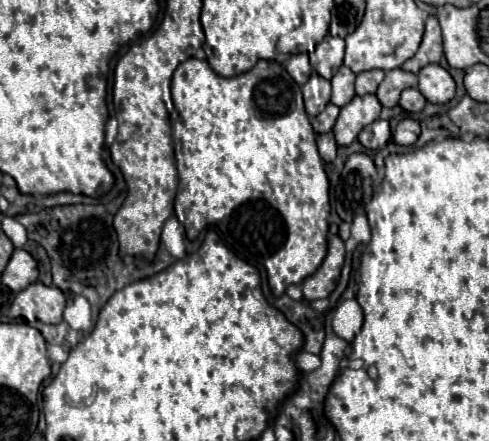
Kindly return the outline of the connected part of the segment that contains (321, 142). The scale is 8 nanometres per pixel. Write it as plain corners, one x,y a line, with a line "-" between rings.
332,133
318,135
316,143
318,143
318,153
324,159
324,163
332,163
336,159
336,149
338,149
338,145
334,141
334,135

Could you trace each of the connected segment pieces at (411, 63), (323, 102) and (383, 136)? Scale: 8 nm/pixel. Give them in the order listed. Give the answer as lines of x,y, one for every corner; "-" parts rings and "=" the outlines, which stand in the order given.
428,17
426,21
426,31
424,31
424,39
420,43
420,49
418,53
408,59
402,69
404,71
410,71
410,73
418,73
422,67
426,65
432,65
432,63
440,63
442,59
442,35
440,35
440,25
438,25
438,19
436,17
=
312,73
308,83
302,85
302,95
304,95
306,113
310,117
316,117
330,103
330,81
326,81
324,77
=
374,121
368,127
364,127
364,131
358,135
358,141
366,147
366,149
380,149
384,147
388,141
392,139
392,131
388,121

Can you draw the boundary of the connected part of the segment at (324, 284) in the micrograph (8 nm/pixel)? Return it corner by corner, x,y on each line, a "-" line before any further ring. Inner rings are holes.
338,235
330,237
328,253
326,253
322,265
318,267
318,271
314,275
304,279
304,283
302,283
302,293
304,293
306,301
312,303
316,299
324,299
336,289
336,283
338,283
338,277
342,271
342,263
344,263
344,255
346,255
344,241

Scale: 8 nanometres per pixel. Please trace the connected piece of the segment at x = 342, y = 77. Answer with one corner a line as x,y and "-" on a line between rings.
344,65
332,77
332,103
336,107
344,107
354,99
354,79
356,75

